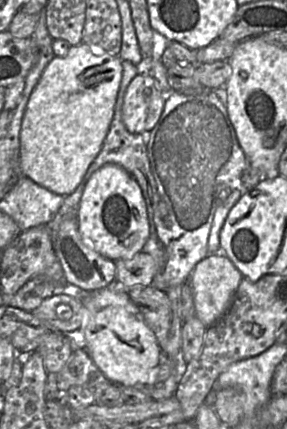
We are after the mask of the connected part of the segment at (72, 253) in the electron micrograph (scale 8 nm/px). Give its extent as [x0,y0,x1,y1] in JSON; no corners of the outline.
[54,217,116,291]

